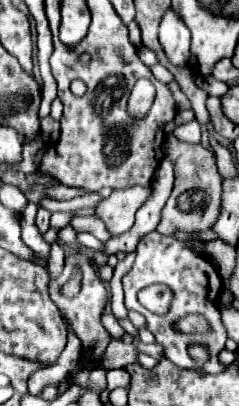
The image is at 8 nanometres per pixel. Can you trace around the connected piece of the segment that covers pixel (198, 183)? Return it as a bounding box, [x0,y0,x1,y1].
[156,135,222,235]

